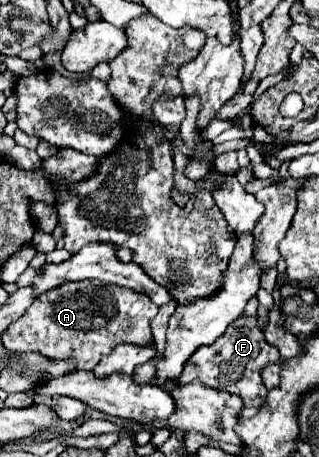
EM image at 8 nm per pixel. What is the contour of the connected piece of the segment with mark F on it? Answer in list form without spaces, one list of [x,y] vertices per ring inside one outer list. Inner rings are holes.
[[[241,315],[231,323],[229,331],[225,331],[213,345],[199,347],[191,355],[191,359],[187,359],[179,383],[191,383],[193,379],[199,379],[207,387],[239,395],[245,407],[261,407],[269,393],[263,385],[261,369],[277,363],[279,359],[279,349],[265,341],[265,331],[261,329],[257,315]]]

